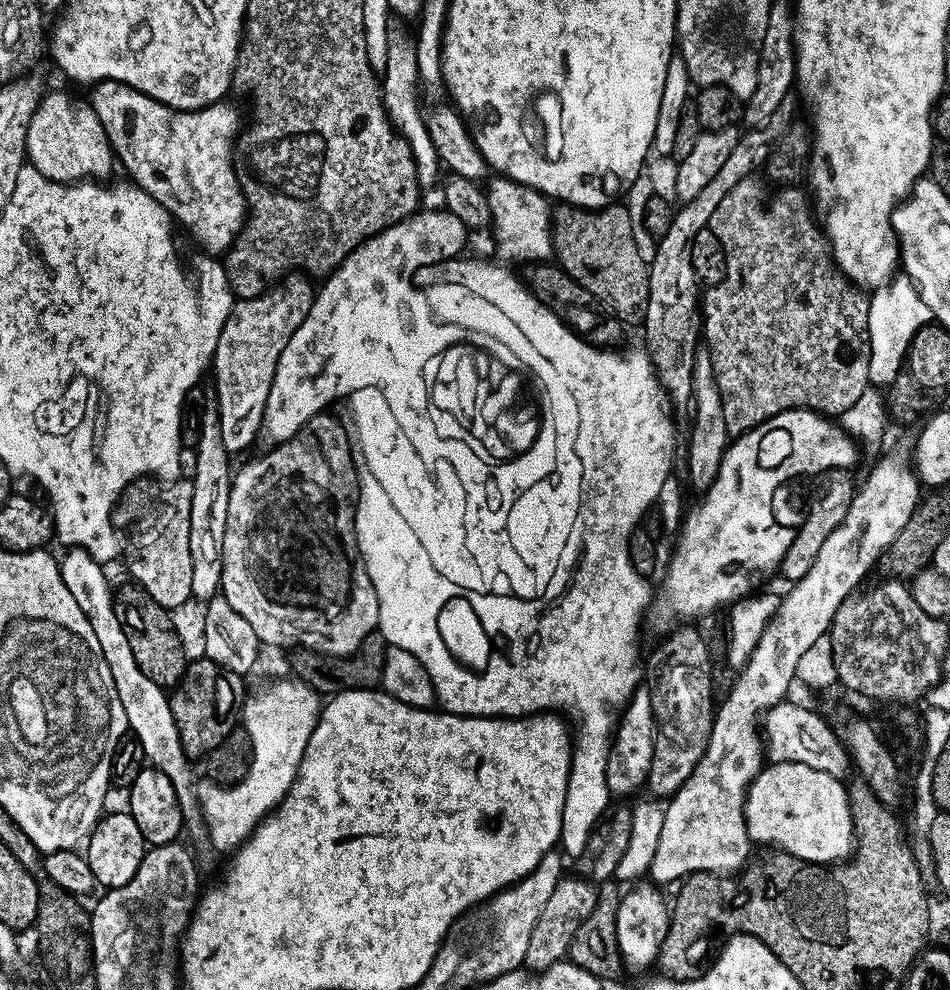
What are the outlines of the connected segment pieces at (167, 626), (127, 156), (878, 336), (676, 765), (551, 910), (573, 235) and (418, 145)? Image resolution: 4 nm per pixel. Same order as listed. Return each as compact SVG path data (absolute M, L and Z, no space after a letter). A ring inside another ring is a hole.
M127 582L114 592L116 617L120 620L122 630L130 642L130 650L134 650L134 662L160 688L168 690L184 679L186 659L184 660L184 644L172 625L169 609L158 606L150 594L135 582Z
M101 80L91 92L90 103L94 114L98 114L98 122L102 122L106 130L115 159L119 163L121 160L125 170L132 175L129 176L131 183L157 200L169 217L196 239L198 247L212 252L208 254L227 252L246 219L244 195L232 168L234 141L242 131L239 110L229 102L221 102L199 112L183 112L116 80Z
M909 281L894 286L887 284L875 289L869 297L867 330L868 344L871 346L869 383L878 388L889 387L903 368L903 361L913 334L932 320L932 311Z
M676 626L672 633L653 650L652 656L660 660L660 669L652 676L650 691L652 694L652 717L656 719L656 741L654 754L650 758L646 788L653 792L653 797L670 798L684 785L686 778L692 776L694 766L702 758L708 745L712 718L714 715L714 700L712 704L712 652L708 649L708 640L699 632L696 626Z
M579 874L561 876L542 914L538 914L538 922L534 922L530 946L526 946L524 964L532 970L543 970L548 965L565 959L570 950L570 942L574 942L574 934L582 926L582 922L586 922L586 918L590 918L590 914L597 911L596 900L598 901L598 888L593 881L585 880Z
M564 202L559 207L552 214L552 246L560 267L574 278L574 282L590 290L593 298L625 325L643 325L650 294L649 264L638 254L625 205L613 202L593 210Z
M396 26L388 29L388 54L386 66L382 73L382 95L384 97L384 109L388 112L388 118L392 121L392 127L400 133L410 146L416 163L416 177L421 186L428 184L428 179L438 169L438 157L434 146L430 142L428 133L428 121L422 115L420 117L420 106L416 102L416 84L418 85L419 72L416 66L416 45L413 37L408 36L402 29Z

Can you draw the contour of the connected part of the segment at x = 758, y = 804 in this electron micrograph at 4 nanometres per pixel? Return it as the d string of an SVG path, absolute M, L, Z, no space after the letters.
M786 762L785 764L769 763L760 769L760 773L752 780L748 787L748 797L744 799L744 821L748 827L748 837L760 846L775 846L781 852L789 852L798 858L802 858L811 864L834 864L843 862L852 855L856 847L856 831L852 829L852 811L848 805L848 788L837 777L826 774L822 770L814 770L814 766L802 766L798 762Z

